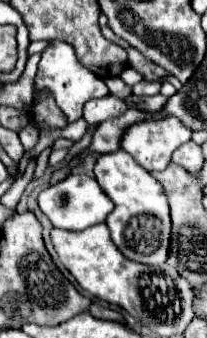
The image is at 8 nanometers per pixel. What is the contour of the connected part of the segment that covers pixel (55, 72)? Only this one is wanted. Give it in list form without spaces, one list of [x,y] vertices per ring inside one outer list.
[[[52,41],[52,45],[42,53],[38,75],[34,81],[34,95],[42,93],[42,91],[48,91],[54,97],[56,105],[62,109],[62,113],[68,117],[70,123],[82,117],[82,107],[86,101],[108,95],[108,87],[104,85],[104,81],[80,65],[72,45],[60,43],[60,41]]]

